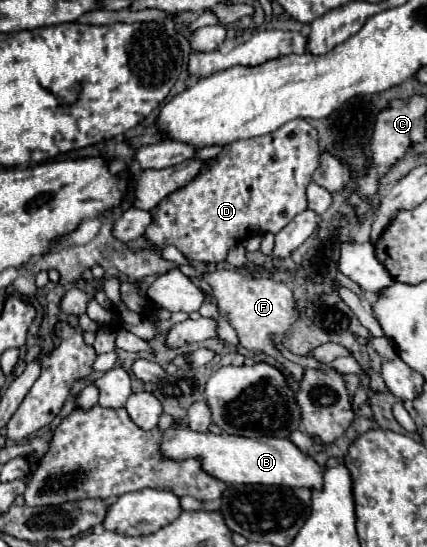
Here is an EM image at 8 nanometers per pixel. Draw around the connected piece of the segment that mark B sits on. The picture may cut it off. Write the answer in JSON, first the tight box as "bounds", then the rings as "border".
{"bounds":[159,414,323,490],"border":[[[161,414],[159,428],[163,430],[161,452],[169,458],[199,456],[203,470],[227,484],[273,484],[287,488],[309,488],[319,490],[323,486],[323,468],[309,456],[303,454],[289,438],[243,438],[231,434],[201,434],[185,428],[177,428],[169,414]]]}

